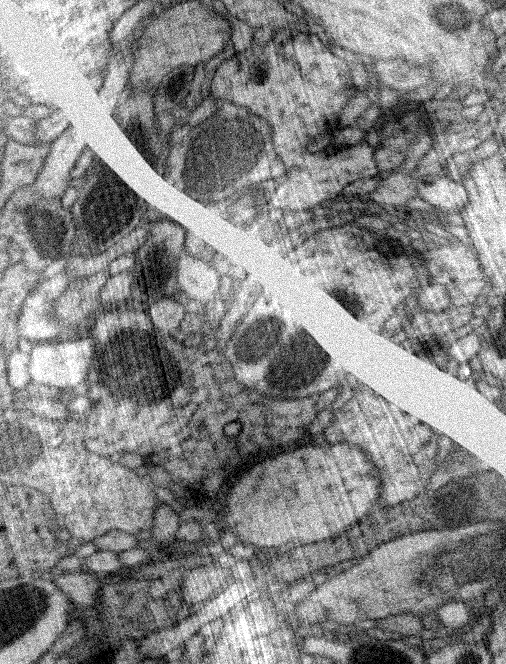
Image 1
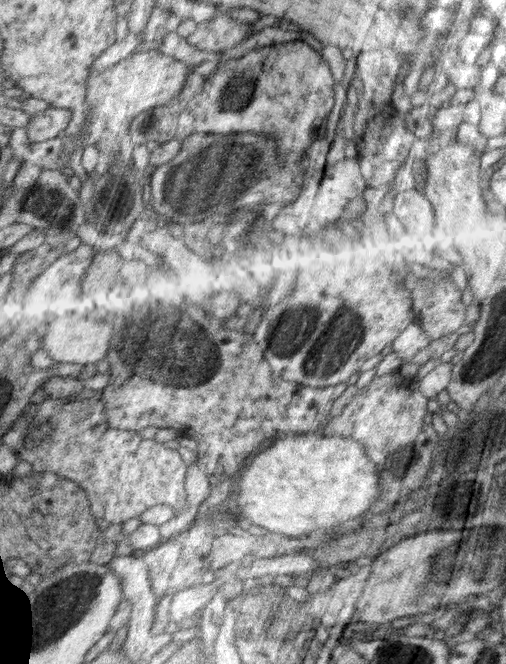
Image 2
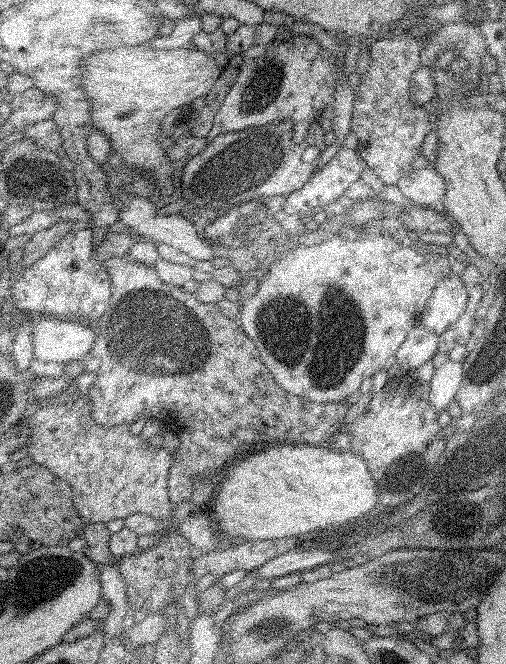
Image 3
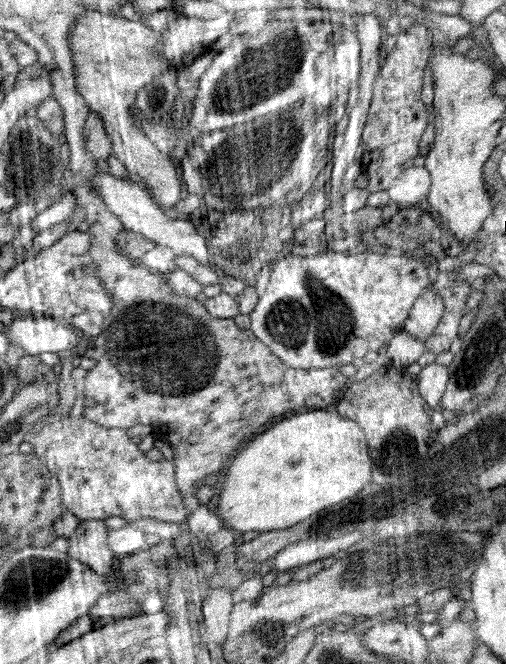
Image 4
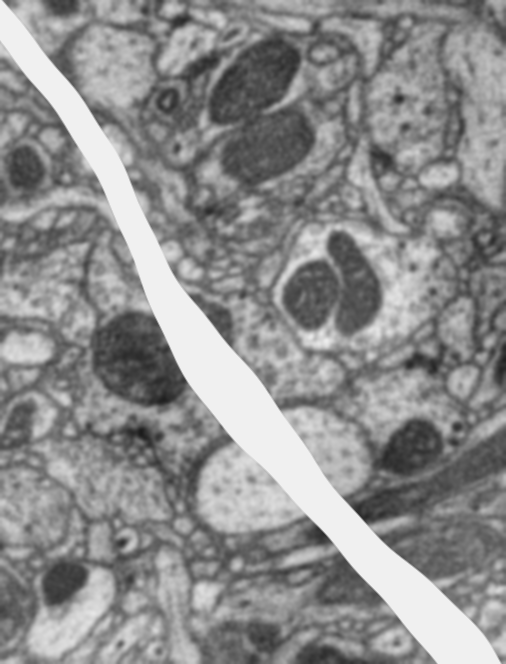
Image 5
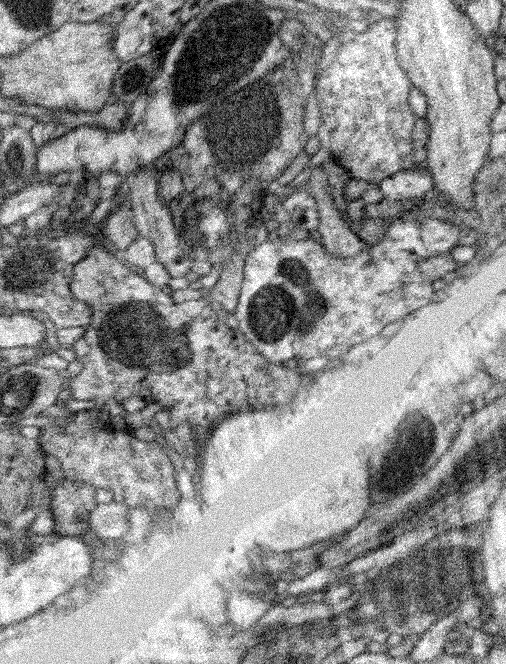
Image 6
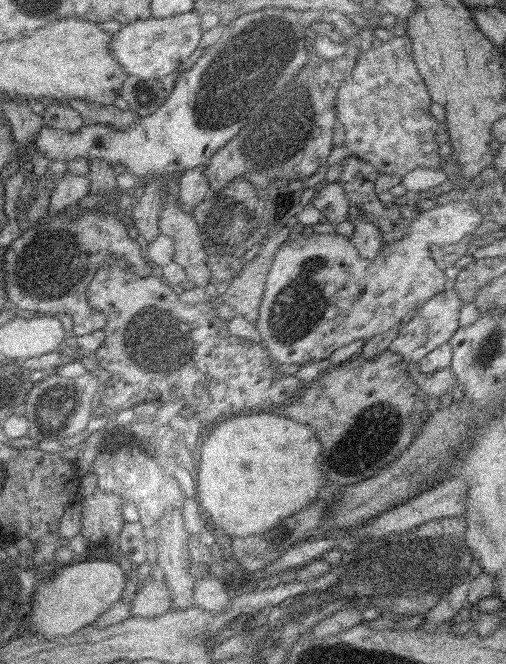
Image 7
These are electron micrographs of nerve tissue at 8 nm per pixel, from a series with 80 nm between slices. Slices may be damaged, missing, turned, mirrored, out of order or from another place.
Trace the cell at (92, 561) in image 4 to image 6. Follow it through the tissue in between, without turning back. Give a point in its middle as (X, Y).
(72, 500)

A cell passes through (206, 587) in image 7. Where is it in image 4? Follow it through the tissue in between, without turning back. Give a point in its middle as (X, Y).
(218, 608)

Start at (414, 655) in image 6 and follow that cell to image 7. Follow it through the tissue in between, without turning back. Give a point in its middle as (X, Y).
(452, 602)

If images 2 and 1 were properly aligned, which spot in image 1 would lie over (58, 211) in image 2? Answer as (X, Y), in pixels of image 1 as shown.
(46, 223)

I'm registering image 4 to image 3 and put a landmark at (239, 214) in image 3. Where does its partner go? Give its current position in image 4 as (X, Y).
(241, 226)

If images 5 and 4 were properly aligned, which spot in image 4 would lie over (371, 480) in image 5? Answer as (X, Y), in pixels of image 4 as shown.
(360, 482)

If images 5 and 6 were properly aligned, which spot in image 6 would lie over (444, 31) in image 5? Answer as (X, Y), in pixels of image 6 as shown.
(405, 30)

